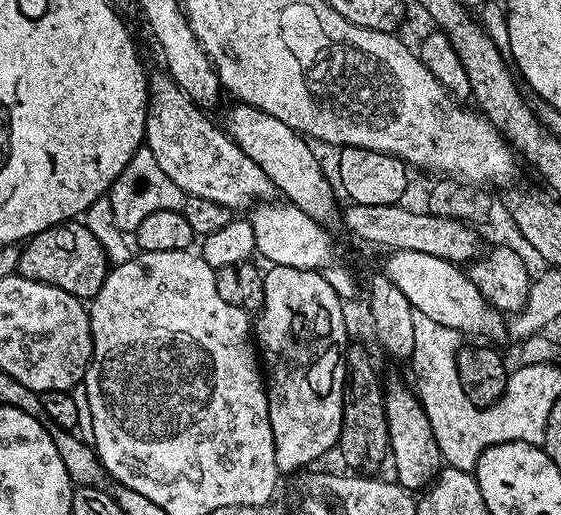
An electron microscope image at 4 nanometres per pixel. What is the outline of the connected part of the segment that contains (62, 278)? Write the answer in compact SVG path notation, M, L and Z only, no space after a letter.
M79 219L63 221L35 237L28 237L19 251L18 276L61 287L61 291L80 299L94 297L108 272L107 252L101 247L97 235L93 235L93 231L89 231L89 227Z

